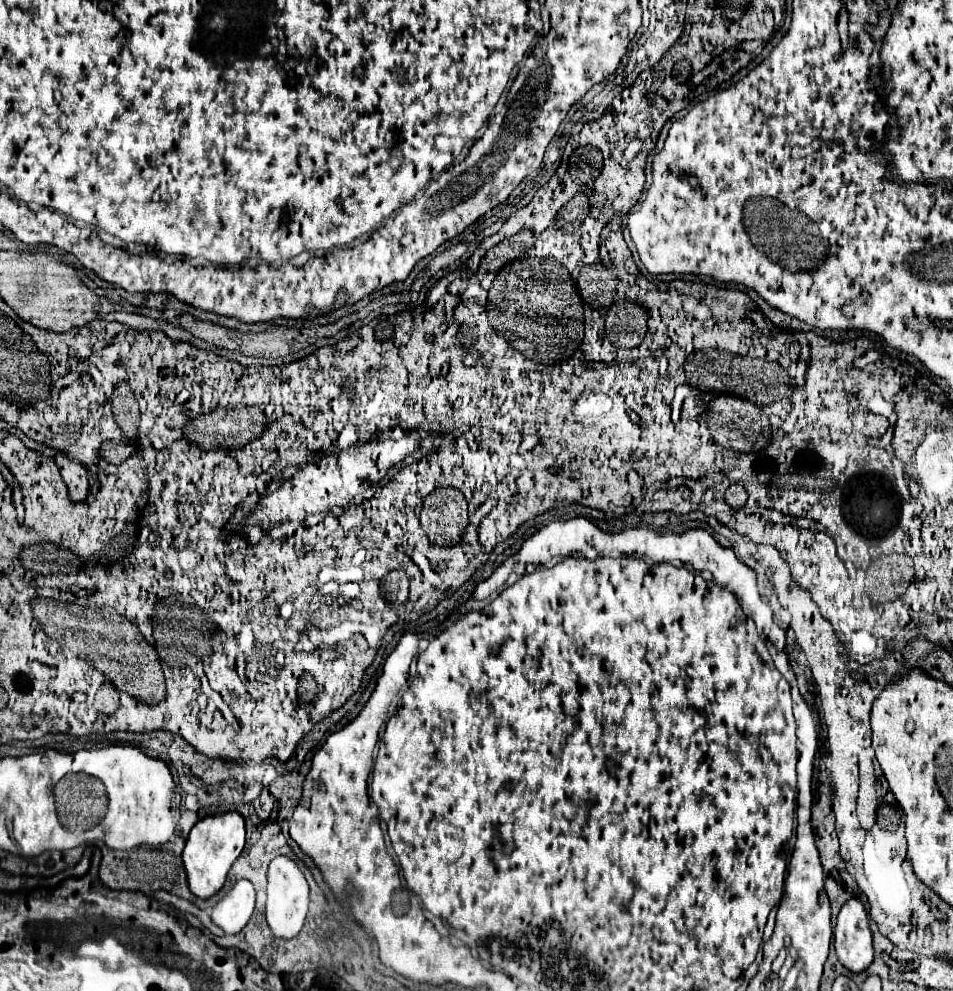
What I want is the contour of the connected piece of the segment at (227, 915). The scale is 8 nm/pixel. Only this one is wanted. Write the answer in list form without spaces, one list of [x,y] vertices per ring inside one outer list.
[[[235,881],[227,895],[213,907],[211,919],[227,935],[239,933],[255,909],[255,889],[249,881]]]

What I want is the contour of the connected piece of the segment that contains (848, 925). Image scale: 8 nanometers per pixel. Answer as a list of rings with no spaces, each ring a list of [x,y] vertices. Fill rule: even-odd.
[[[851,897],[839,911],[833,945],[839,963],[851,973],[865,971],[873,961],[873,939],[869,917],[861,899]]]

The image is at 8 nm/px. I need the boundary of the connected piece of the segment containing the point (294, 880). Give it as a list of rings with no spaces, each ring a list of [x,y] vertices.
[[[277,857],[271,861],[267,877],[267,899],[271,893],[283,893],[283,917],[267,917],[265,913],[265,919],[275,937],[293,939],[305,923],[309,905],[309,885],[305,875],[293,859]]]

